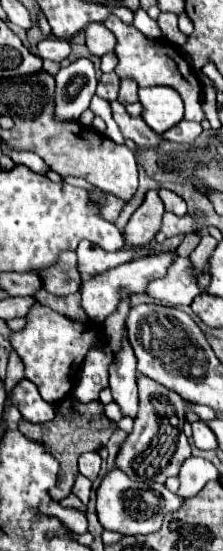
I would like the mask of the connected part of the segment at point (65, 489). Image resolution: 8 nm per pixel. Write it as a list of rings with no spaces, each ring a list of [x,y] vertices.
[[[64,399],[60,403],[56,403],[56,417],[54,421],[42,423],[42,425],[34,425],[28,421],[20,421],[18,423],[20,433],[24,433],[26,437],[30,437],[32,441],[44,443],[46,451],[54,453],[54,457],[58,457],[60,463],[60,471],[58,471],[58,485],[54,485],[54,489],[50,489],[50,497],[54,497],[54,501],[62,501],[72,493],[72,485],[74,485],[74,477],[78,475],[78,457],[86,451],[98,451],[102,449],[110,435],[116,431],[116,423],[112,423],[106,415],[104,415],[104,405],[100,401],[92,401],[92,403],[78,403],[74,399]]]

